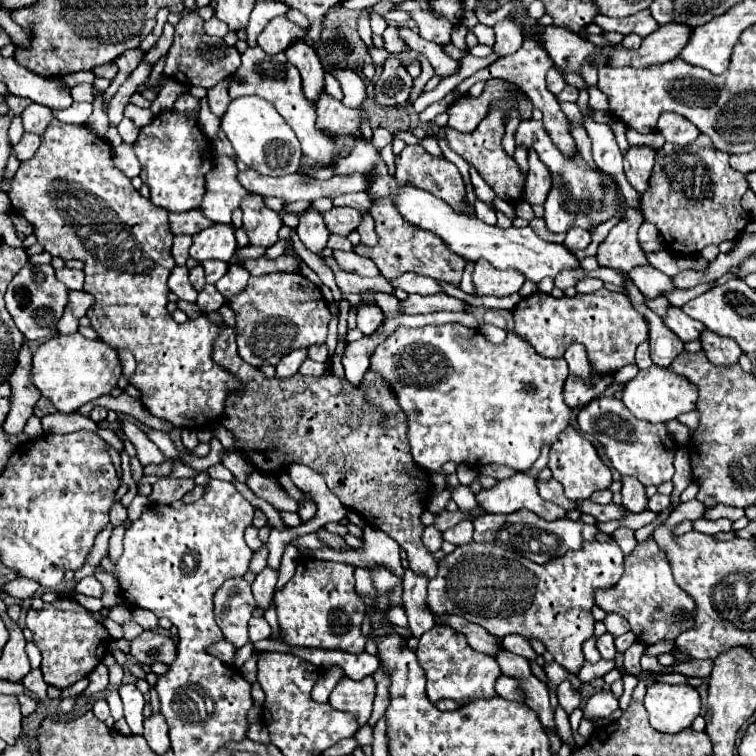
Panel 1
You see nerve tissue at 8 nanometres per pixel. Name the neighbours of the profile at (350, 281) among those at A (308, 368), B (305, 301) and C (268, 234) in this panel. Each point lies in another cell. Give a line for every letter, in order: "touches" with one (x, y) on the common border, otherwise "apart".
A: apart
B: apart
C: apart

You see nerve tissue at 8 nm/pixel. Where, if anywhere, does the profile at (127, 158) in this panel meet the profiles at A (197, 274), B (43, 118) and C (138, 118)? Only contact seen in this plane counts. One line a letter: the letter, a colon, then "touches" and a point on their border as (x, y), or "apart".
A: apart
B: apart
C: apart

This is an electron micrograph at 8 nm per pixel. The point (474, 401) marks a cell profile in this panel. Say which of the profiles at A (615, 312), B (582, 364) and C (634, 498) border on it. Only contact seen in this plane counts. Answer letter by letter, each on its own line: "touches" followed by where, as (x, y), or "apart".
A: touches (534, 349)
B: touches (567, 365)
C: apart

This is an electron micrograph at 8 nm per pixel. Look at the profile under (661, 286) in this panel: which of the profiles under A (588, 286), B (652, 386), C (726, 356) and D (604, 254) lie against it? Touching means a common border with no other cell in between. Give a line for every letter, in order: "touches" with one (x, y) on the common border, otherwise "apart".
A: apart
B: apart
C: apart
D: touches (638, 266)

